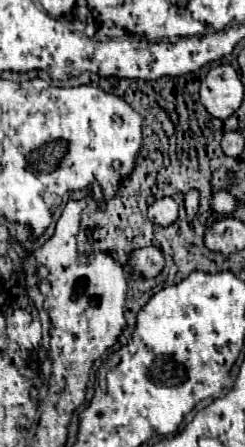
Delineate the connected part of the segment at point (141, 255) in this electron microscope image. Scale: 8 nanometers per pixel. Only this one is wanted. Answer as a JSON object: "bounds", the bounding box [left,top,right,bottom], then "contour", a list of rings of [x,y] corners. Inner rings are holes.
{"bounds":[128,247,166,279],"contour":[[[142,247],[134,249],[130,253],[128,265],[142,277],[142,279],[154,279],[166,265],[164,255],[160,247]]]}

